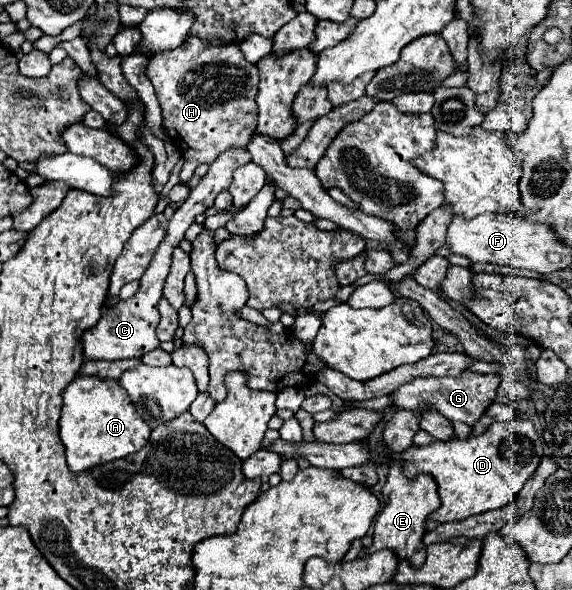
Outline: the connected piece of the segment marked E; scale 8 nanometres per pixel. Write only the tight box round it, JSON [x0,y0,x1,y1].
[360,462,440,568]

